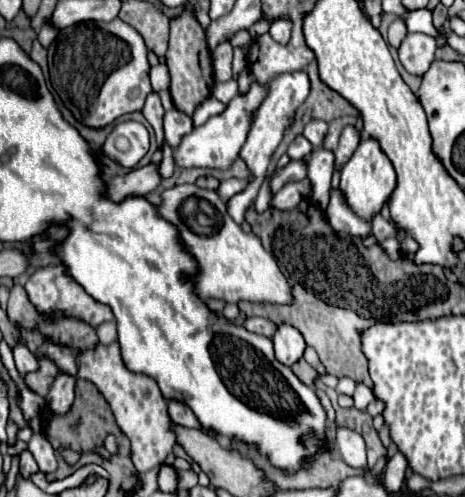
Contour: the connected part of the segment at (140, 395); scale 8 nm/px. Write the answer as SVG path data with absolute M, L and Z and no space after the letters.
M117 342L109 346L99 344L93 350L79 352L79 378L91 380L101 390L101 394L107 398L115 414L116 423L131 440L135 470L147 472L163 464L163 460L175 446L175 434L171 432L171 418L167 414L167 402L163 400L157 388L157 382L149 376L129 372L121 360Z

